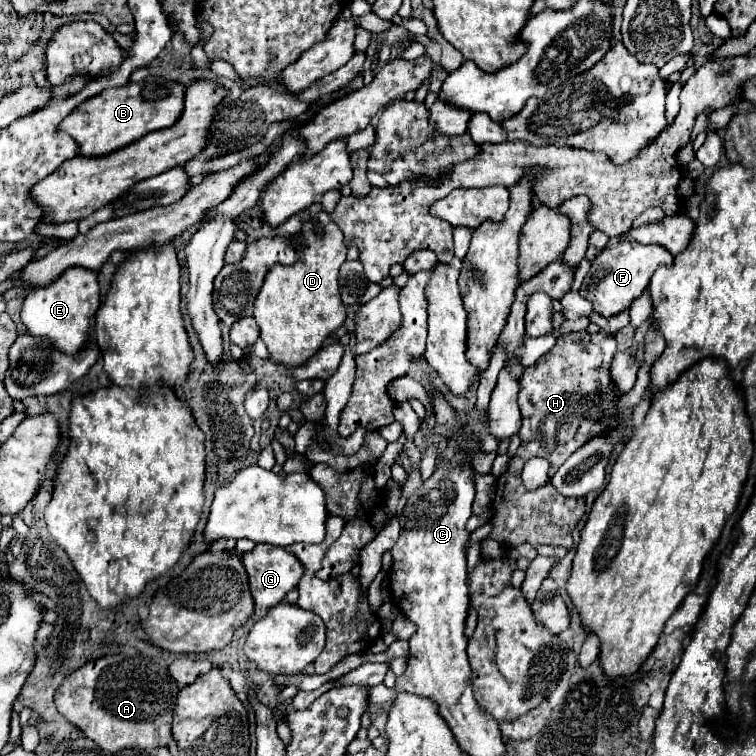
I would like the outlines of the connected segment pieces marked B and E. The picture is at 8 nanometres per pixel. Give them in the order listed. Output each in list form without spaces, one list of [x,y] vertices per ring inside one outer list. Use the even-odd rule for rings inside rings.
[[[146,76],[146,100],[144,100],[144,84],[130,82],[122,88],[110,88],[100,92],[98,96],[82,102],[70,116],[62,120],[62,130],[72,134],[74,140],[82,146],[82,154],[96,156],[98,152],[114,152],[122,144],[130,144],[130,140],[138,140],[146,132],[170,128],[182,116],[184,108],[184,86],[182,82],[164,80],[160,76]]]
[[[68,268],[48,286],[34,286],[28,290],[24,298],[20,318],[30,334],[44,336],[52,340],[52,344],[66,354],[74,354],[82,350],[90,334],[90,318],[98,310],[100,304],[100,288],[96,280],[96,272],[86,268]]]

